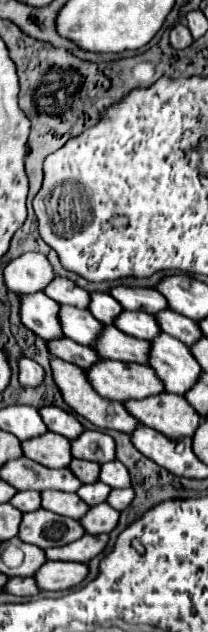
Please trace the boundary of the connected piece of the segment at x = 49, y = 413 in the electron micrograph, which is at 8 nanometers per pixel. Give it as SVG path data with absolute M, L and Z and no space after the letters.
M41 407L39 413L41 413L45 425L49 427L49 431L59 433L67 439L75 439L85 431L85 427L79 423L79 419L73 413L63 411L61 407Z

